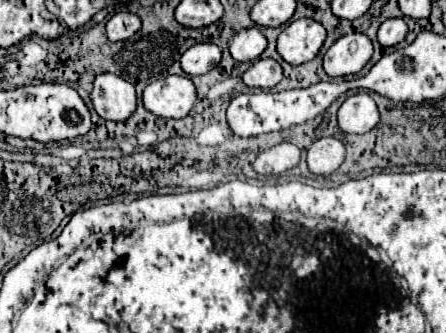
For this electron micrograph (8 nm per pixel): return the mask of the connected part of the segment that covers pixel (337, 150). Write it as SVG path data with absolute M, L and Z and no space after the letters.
M319 138L311 144L307 152L309 170L317 176L333 174L345 158L345 146L337 138Z

